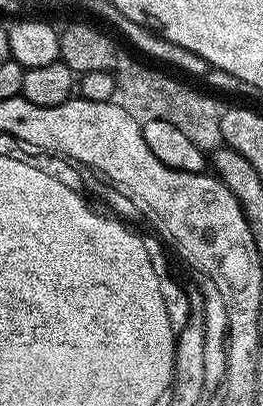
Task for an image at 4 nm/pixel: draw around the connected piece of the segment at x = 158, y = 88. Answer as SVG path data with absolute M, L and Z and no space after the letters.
M119 52L113 67L115 77L111 103L125 109L141 125L146 121L167 121L177 126L190 141L205 149L214 149L222 141L221 121L226 105L192 86L182 83L160 71L142 65L134 58Z

